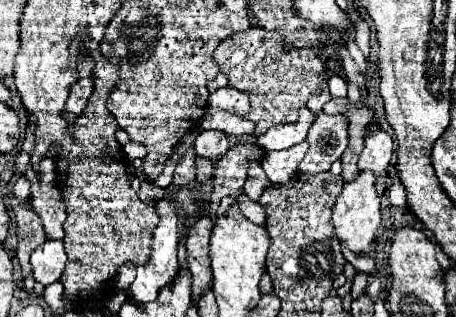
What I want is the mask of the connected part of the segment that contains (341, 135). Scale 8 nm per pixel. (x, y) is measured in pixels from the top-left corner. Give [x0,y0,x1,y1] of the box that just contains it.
[299,114,347,174]

